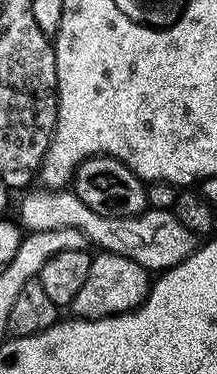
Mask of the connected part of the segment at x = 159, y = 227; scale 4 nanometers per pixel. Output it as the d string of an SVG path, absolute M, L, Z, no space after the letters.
M47 189L34 191L25 193L23 195L25 197L20 204L18 222L23 229L30 232L43 232L44 230L75 228L85 234L91 245L95 244L95 249L120 254L124 258L132 258L132 262L140 262L140 266L144 266L154 274L161 274L167 268L175 268L180 262L187 260L200 244L199 237L195 236L192 230L188 230L188 226L181 224L174 216L173 211L166 208L156 209L151 207L134 217L104 217L102 214L96 214L94 210L90 210L72 190Z

